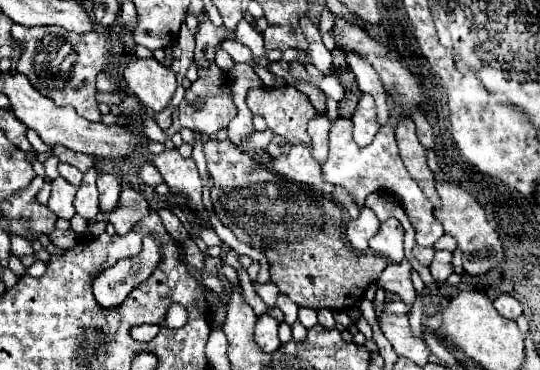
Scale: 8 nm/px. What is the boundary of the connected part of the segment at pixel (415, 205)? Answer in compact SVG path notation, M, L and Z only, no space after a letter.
M338 118L332 124L332 128L330 128L330 154L328 154L326 164L322 166L324 178L334 186L346 188L356 198L358 206L364 206L366 196L376 192L376 188L392 192L398 198L400 206L404 208L406 216L410 218L410 224L416 230L416 244L434 246L434 242L444 234L444 228L434 218L432 204L428 202L424 192L418 188L418 184L406 172L406 168L400 160L400 154L398 154L394 128L385 125L375 135L373 142L362 148L352 138L352 126L354 124L352 124L350 118Z

